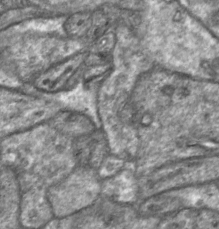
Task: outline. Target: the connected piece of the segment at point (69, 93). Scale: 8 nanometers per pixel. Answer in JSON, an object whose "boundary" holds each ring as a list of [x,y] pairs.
{"boundary":[[[82,64],[66,82],[62,90],[44,91],[43,100],[58,104],[62,110],[73,111],[87,116],[97,130],[102,122],[98,115],[97,94],[99,85],[87,86],[83,74],[87,66]]]}

